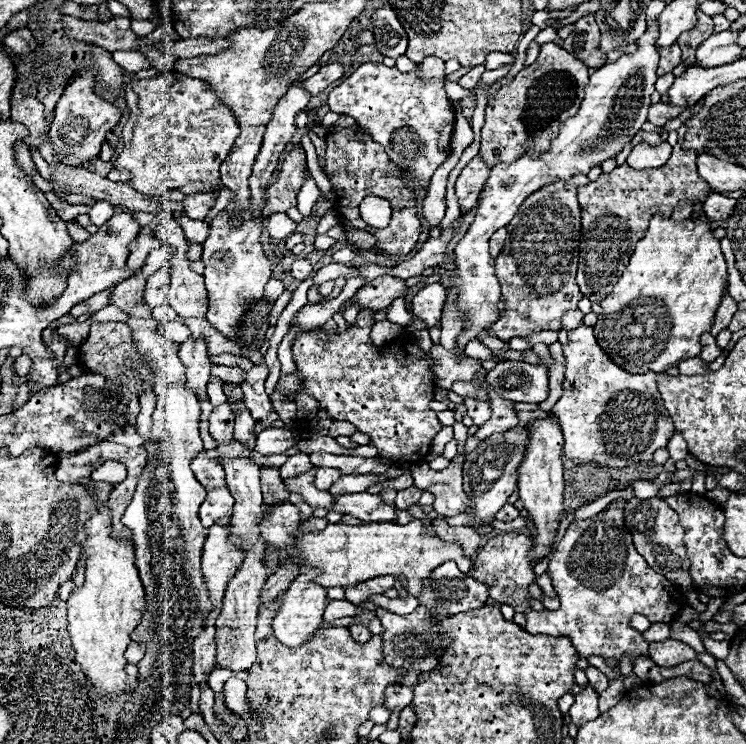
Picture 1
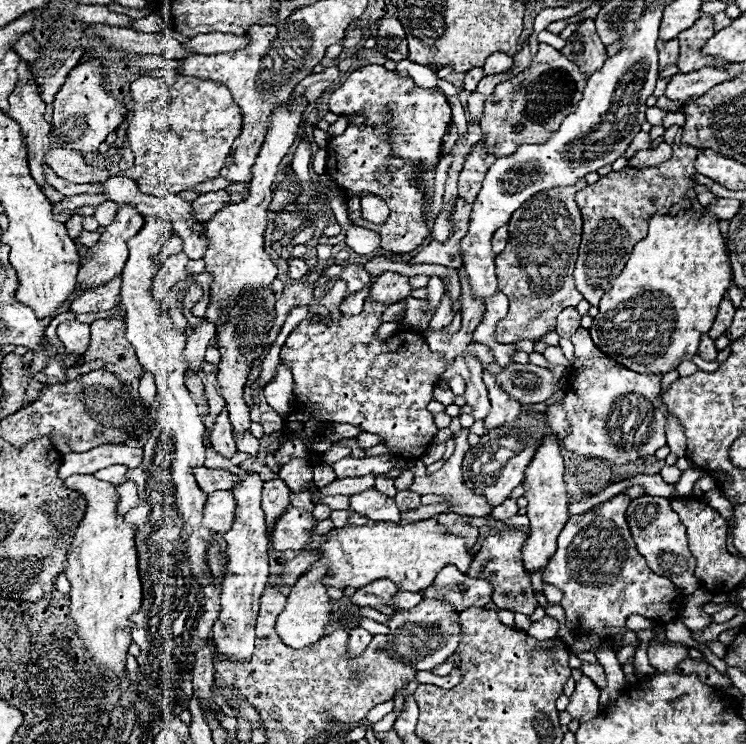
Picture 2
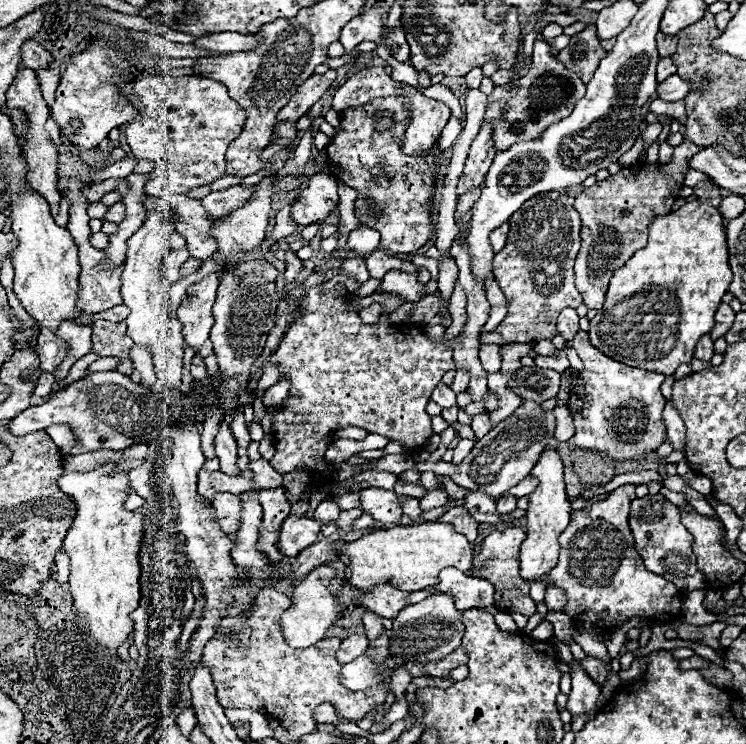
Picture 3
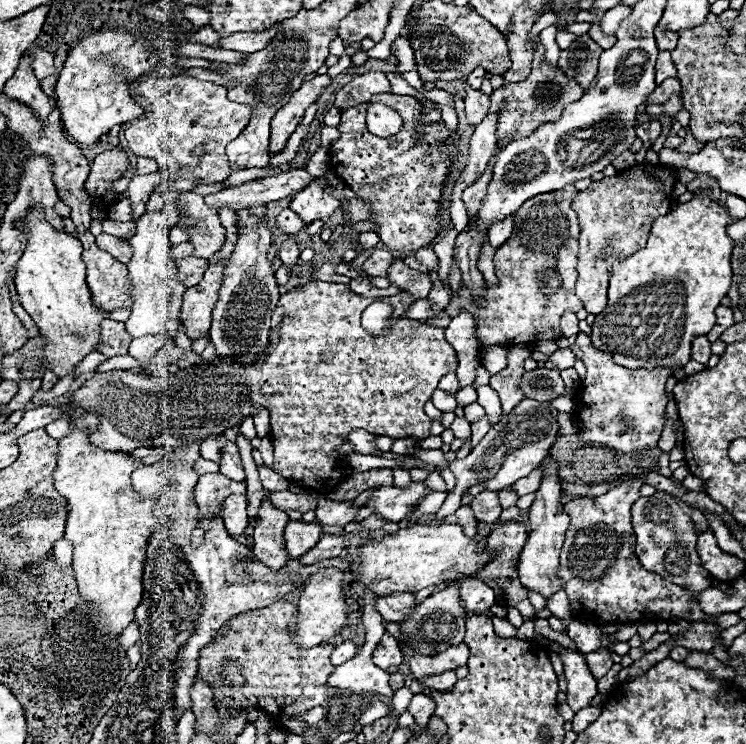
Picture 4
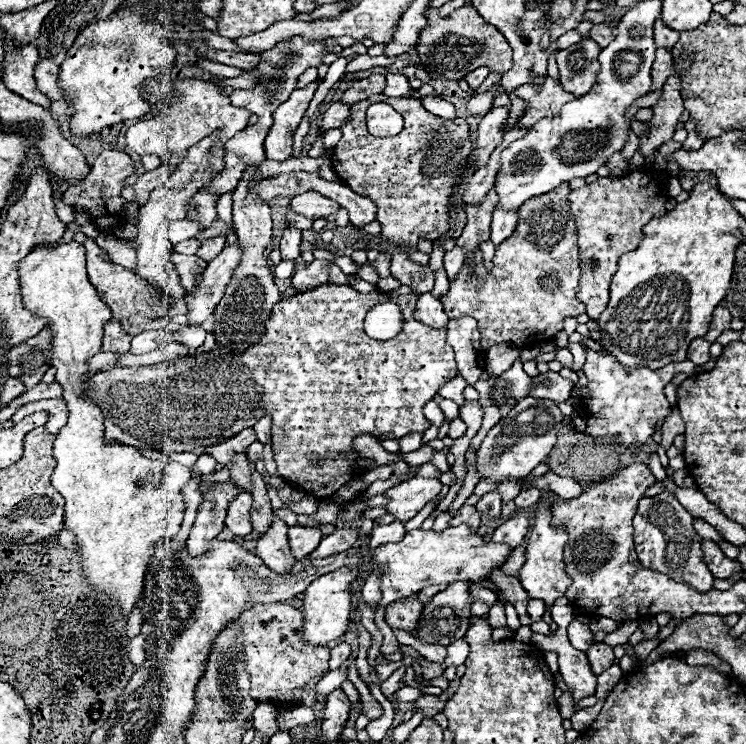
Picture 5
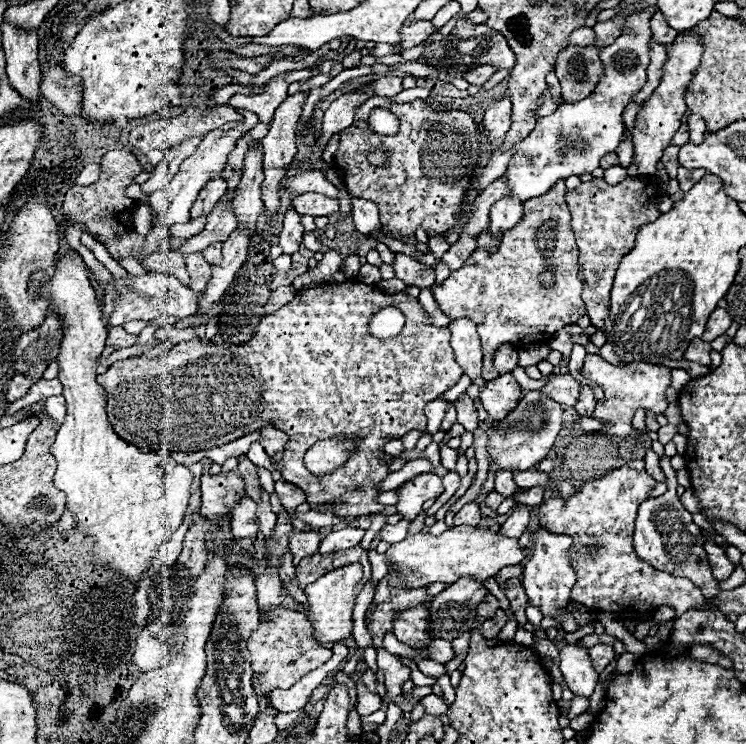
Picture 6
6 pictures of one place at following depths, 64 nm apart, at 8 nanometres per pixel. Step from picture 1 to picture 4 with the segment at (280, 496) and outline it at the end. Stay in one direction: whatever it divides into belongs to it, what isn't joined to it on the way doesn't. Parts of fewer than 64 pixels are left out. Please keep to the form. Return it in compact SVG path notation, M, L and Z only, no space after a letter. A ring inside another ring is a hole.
M266 500L260 508L260 520L254 528L254 548L256 558L268 568L284 568L290 560L288 552L284 552L284 524L288 524L288 516L284 510L278 510Z

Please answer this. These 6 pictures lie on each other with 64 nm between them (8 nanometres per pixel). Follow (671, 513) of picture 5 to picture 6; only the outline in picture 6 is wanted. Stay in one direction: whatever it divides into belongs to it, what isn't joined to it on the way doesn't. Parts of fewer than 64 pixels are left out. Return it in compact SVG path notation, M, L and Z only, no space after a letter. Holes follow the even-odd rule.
M660 456L660 468L668 478L667 492L657 498L649 498L642 502L636 516L636 530L634 530L634 548L642 560L646 560L656 570L668 572L672 576L692 580L706 598L714 598L720 588L718 580L712 576L712 566L708 564L708 556L704 552L704 536L700 528L690 520L690 512L683 507L677 495L676 470L670 466L668 456Z

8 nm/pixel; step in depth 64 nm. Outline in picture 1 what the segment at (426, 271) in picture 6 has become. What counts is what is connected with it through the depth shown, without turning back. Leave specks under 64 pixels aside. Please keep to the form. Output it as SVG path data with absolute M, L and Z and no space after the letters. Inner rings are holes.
M382 276L380 280L372 280L368 286L364 286L354 298L358 298L360 308L382 310L382 308L388 308L396 298L404 296L406 290L408 286L402 278Z

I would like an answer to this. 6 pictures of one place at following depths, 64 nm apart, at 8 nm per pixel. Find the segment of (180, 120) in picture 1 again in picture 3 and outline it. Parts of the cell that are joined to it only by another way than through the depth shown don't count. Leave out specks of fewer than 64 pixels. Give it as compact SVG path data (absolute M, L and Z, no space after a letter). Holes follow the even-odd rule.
M146 76L142 80L134 82L134 92L142 102L140 114L136 116L136 124L128 124L126 138L128 146L132 148L132 154L138 160L152 160L154 170L150 172L150 182L146 184L148 196L164 196L164 194L186 194L196 186L212 184L214 180L226 176L226 148L228 144L240 136L246 120L244 108L236 104L230 96L226 86L212 78L198 78L198 76Z

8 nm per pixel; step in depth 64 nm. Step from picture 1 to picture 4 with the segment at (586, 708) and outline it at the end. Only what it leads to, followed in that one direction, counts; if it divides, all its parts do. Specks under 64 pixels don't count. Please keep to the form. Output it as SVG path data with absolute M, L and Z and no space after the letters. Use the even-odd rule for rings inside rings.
M562 647L560 652L562 664L564 664L564 676L568 682L568 706L578 712L586 706L590 706L590 700L598 694L596 690L596 678L590 674L584 654L572 648Z

